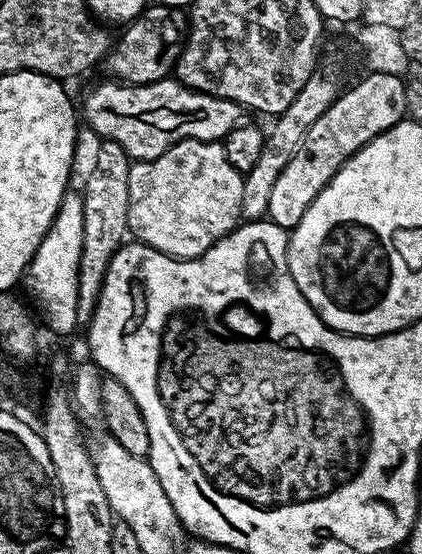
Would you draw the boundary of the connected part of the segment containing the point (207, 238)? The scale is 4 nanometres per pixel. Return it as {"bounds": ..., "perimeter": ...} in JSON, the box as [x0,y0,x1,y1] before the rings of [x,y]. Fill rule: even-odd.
{"bounds":[130,138,244,258],"perimeter":[[[186,138],[160,156],[131,165],[130,234],[170,258],[198,258],[239,225],[243,200],[244,175],[228,162],[225,145]]]}

